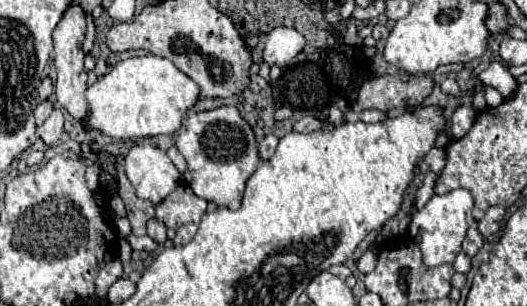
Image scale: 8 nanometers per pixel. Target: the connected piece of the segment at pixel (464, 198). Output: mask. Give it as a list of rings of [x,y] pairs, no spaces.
[[[458,188],[458,190],[452,190],[444,196],[432,196],[426,206],[422,210],[418,210],[414,216],[412,216],[412,222],[410,222],[410,236],[416,238],[420,250],[422,250],[422,258],[424,258],[424,264],[426,266],[442,266],[446,262],[454,262],[454,258],[458,256],[460,252],[460,246],[462,246],[462,240],[466,238],[466,230],[473,222],[472,217],[472,204],[473,198],[470,196],[468,190],[464,188]]]

